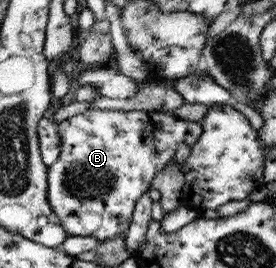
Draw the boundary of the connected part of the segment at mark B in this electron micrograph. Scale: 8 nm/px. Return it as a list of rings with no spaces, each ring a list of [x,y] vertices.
[[[89,108],[86,111],[79,113],[71,118],[68,118],[62,123],[57,124],[58,134],[60,134],[61,151],[59,157],[51,164],[50,167],[50,202],[54,204],[54,213],[58,216],[62,216],[61,224],[66,224],[66,232],[72,236],[93,236],[99,241],[108,240],[109,238],[116,238],[119,234],[127,233],[130,221],[132,220],[132,212],[134,212],[134,206],[136,202],[140,200],[140,197],[144,192],[149,192],[150,184],[154,180],[154,176],[162,170],[170,160],[174,157],[176,152],[176,146],[178,144],[186,144],[188,147],[192,147],[200,136],[203,134],[203,126],[200,122],[194,122],[191,120],[183,119],[178,115],[175,115],[172,111],[162,111],[160,109],[150,109],[143,111],[112,111],[112,110],[96,110],[95,108]]]

